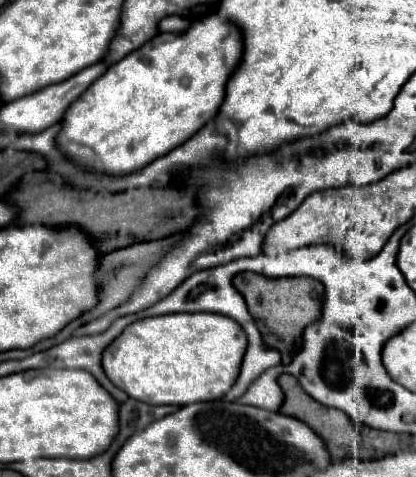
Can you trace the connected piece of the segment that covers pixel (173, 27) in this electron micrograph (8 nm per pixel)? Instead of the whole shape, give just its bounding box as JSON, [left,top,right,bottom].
[158,16,188,32]

